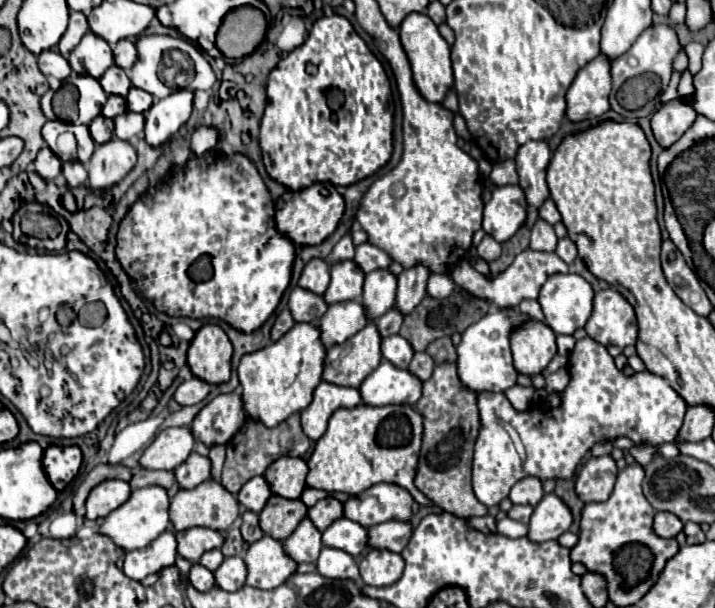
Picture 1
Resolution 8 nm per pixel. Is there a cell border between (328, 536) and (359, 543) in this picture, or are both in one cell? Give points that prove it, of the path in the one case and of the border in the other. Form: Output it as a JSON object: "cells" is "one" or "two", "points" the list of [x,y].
{"cells":"one","points":[[344,540]]}

